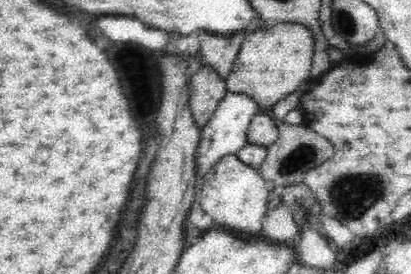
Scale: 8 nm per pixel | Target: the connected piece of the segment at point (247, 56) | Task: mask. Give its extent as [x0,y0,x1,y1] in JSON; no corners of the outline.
[225,22,314,112]

